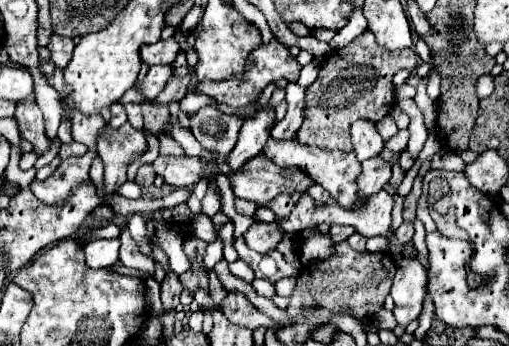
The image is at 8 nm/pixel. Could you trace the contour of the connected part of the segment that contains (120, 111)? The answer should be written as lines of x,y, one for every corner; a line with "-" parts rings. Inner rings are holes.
115,104
115,106
111,106
111,120
109,120
109,124
111,124
113,128
119,128
119,126
123,126
125,122
127,122
125,108
123,108
121,104

